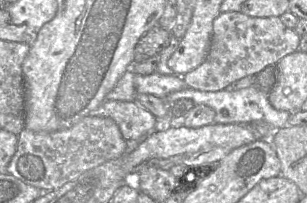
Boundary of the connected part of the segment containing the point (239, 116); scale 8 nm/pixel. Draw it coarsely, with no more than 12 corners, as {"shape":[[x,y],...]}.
{"shape":[[253,85],[215,92],[186,87],[164,99],[209,106],[215,123],[264,122],[276,130],[290,113],[275,109]]}

